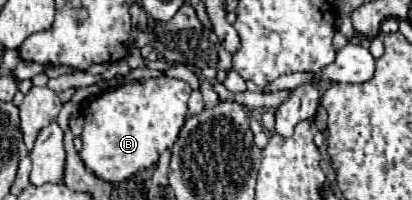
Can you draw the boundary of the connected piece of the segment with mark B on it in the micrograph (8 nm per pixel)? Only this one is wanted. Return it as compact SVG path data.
M159 77L143 83L127 83L93 97L83 111L81 161L95 177L107 183L123 183L137 171L149 169L157 163L159 155L175 143L187 117L189 95L189 83Z

